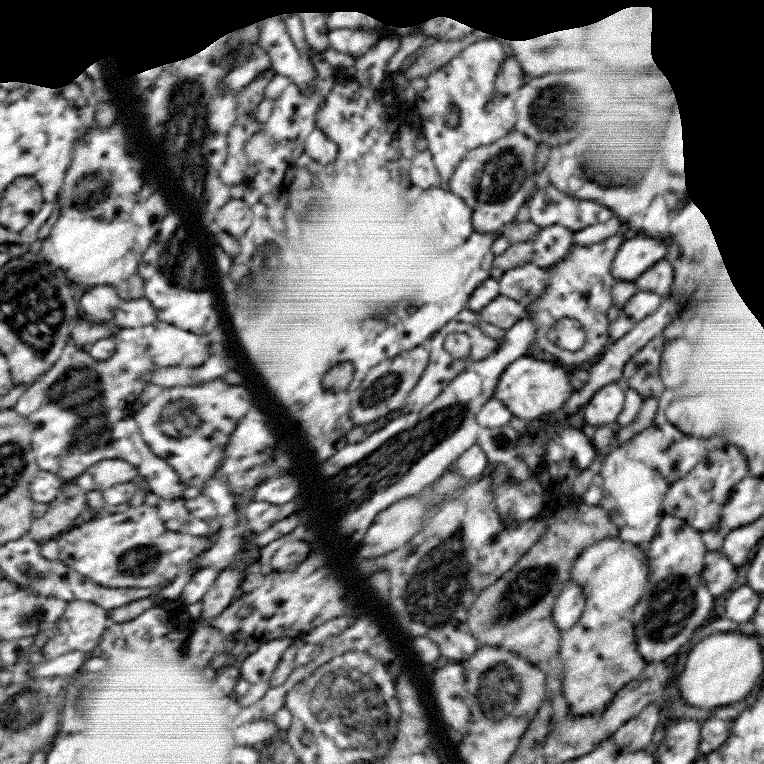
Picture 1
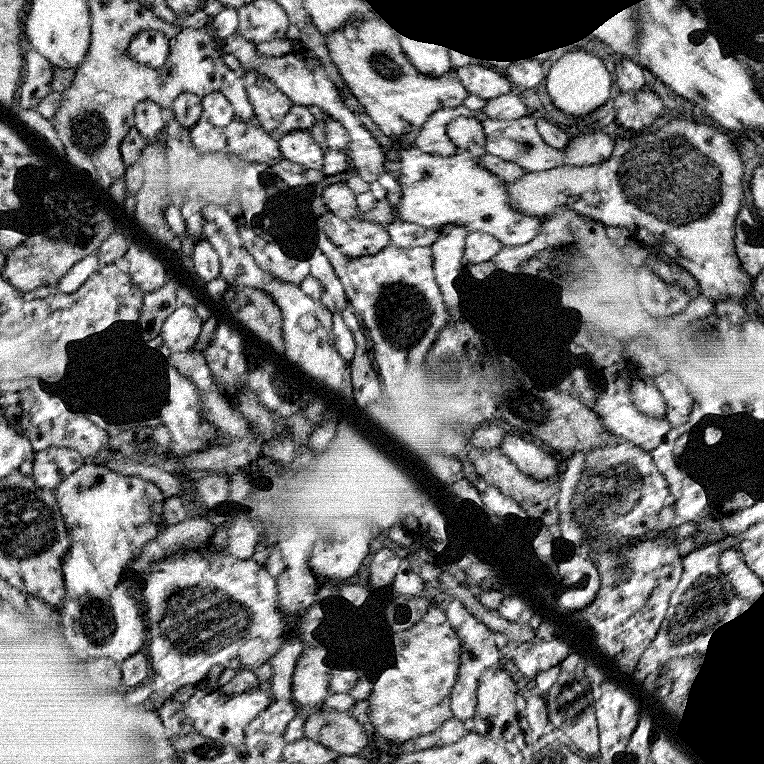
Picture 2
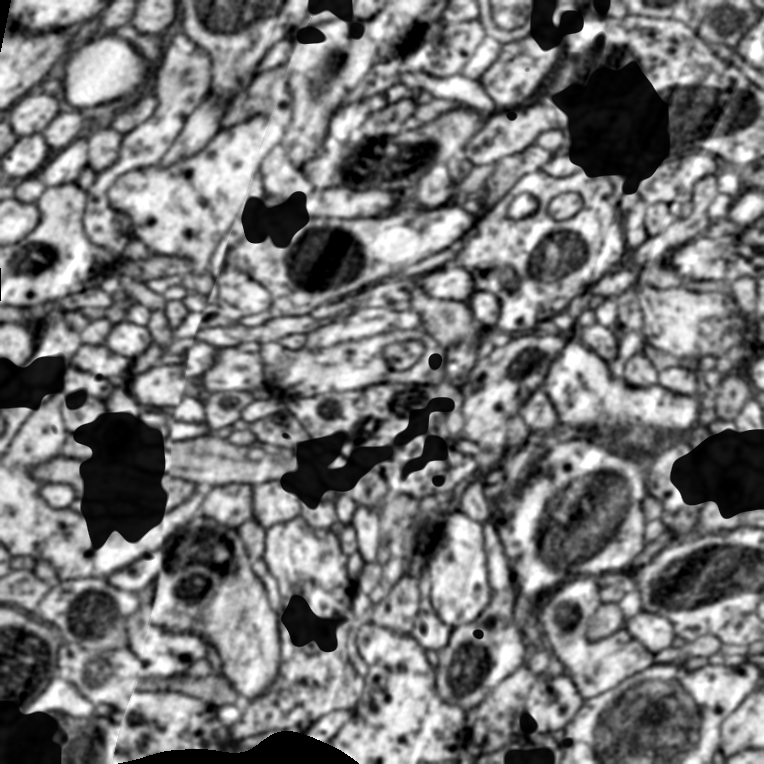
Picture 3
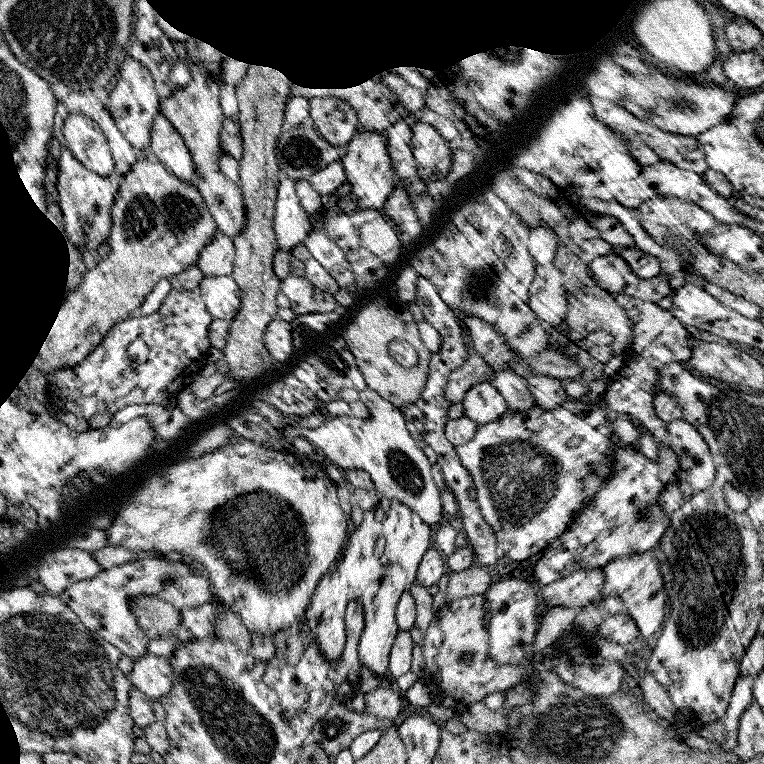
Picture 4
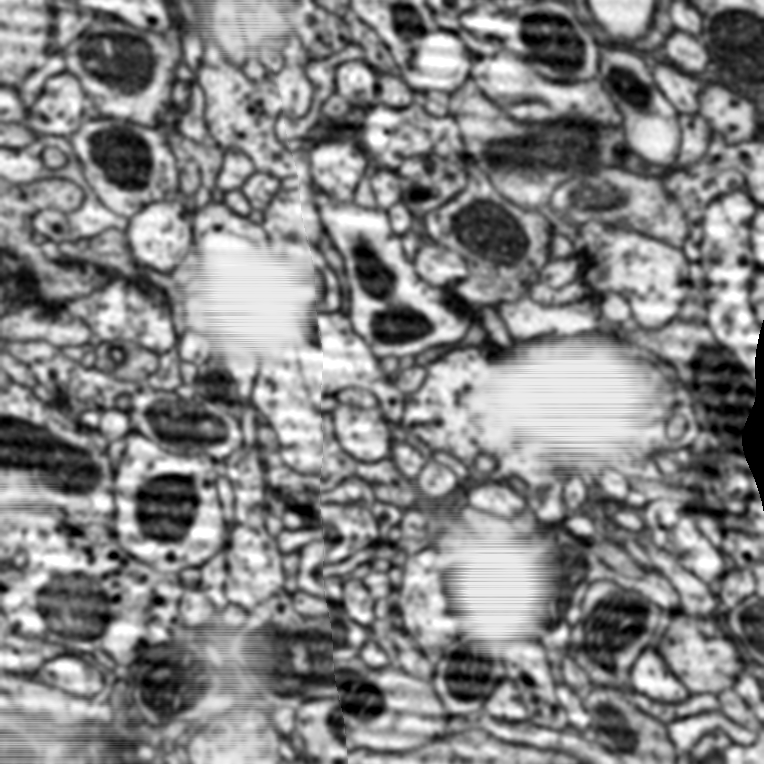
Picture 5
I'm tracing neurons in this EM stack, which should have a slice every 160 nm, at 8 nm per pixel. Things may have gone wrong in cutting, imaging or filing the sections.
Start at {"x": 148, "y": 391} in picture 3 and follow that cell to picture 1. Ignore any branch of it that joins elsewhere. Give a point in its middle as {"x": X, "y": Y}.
{"x": 532, "y": 388}

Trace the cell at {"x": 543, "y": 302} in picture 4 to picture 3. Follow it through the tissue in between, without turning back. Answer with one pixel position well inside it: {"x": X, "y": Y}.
{"x": 347, "y": 202}

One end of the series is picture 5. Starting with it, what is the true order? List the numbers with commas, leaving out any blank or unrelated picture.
5, 1, 2, 3, 4

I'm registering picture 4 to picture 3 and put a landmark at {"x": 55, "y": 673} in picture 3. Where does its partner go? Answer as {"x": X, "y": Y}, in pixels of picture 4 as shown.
{"x": 69, "y": 86}

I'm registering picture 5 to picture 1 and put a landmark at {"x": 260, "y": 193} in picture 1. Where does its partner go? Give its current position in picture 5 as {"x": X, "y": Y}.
{"x": 102, "y": 399}

